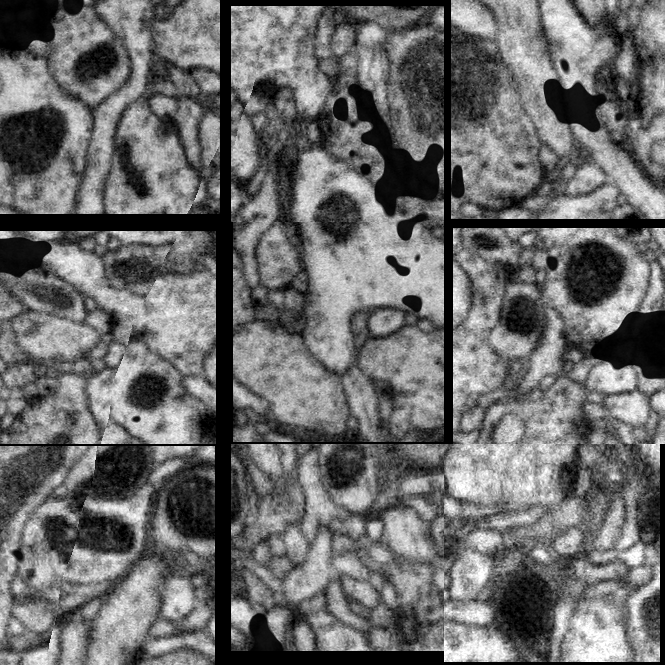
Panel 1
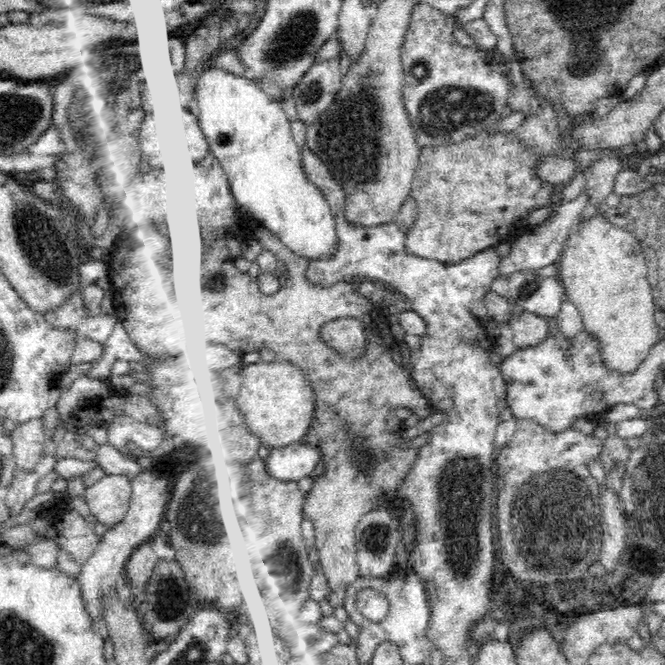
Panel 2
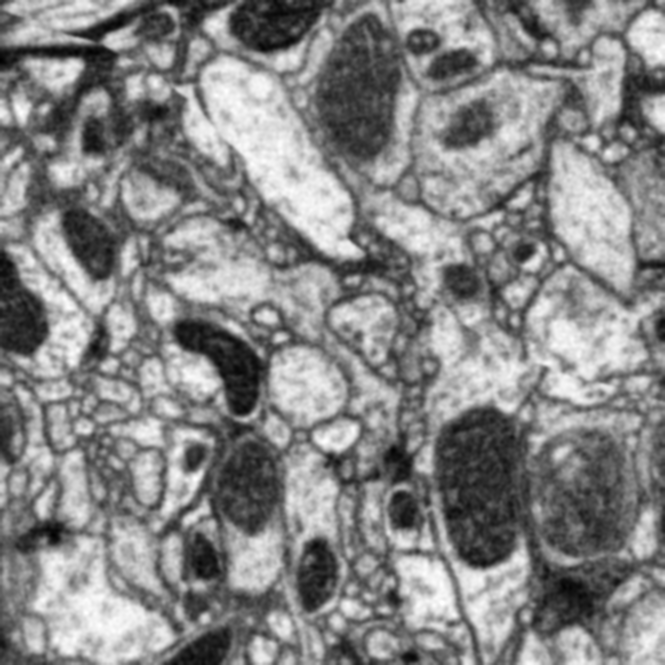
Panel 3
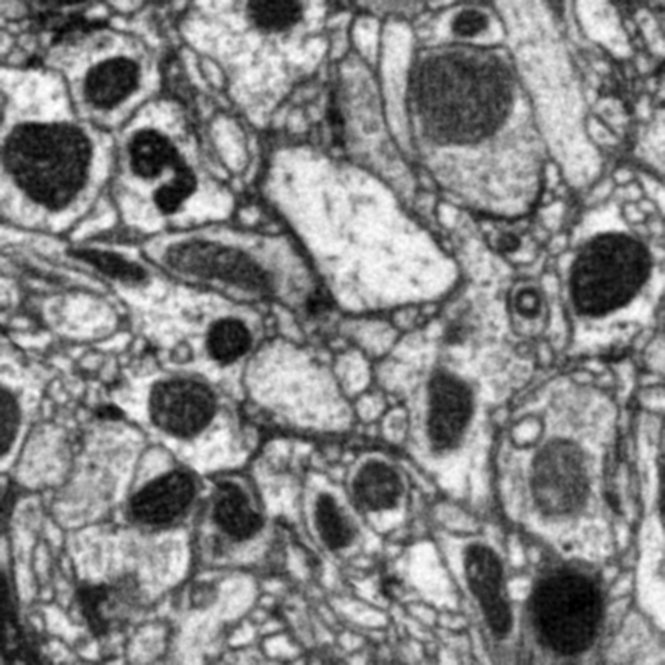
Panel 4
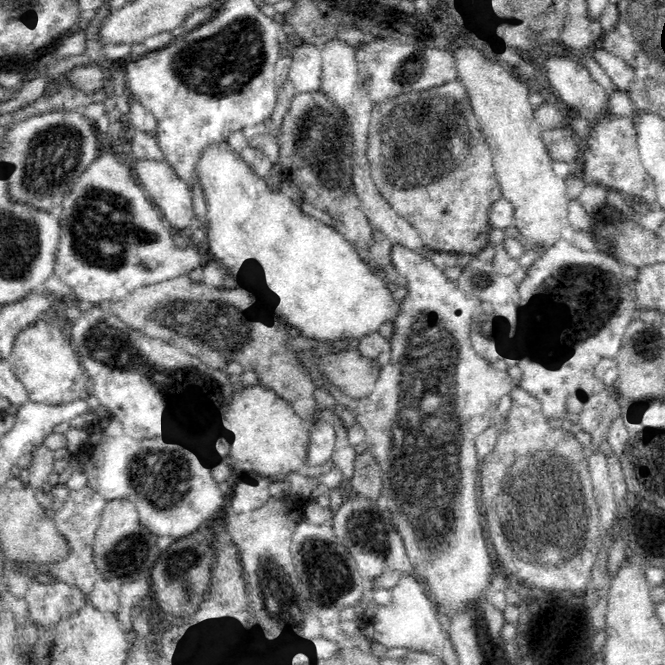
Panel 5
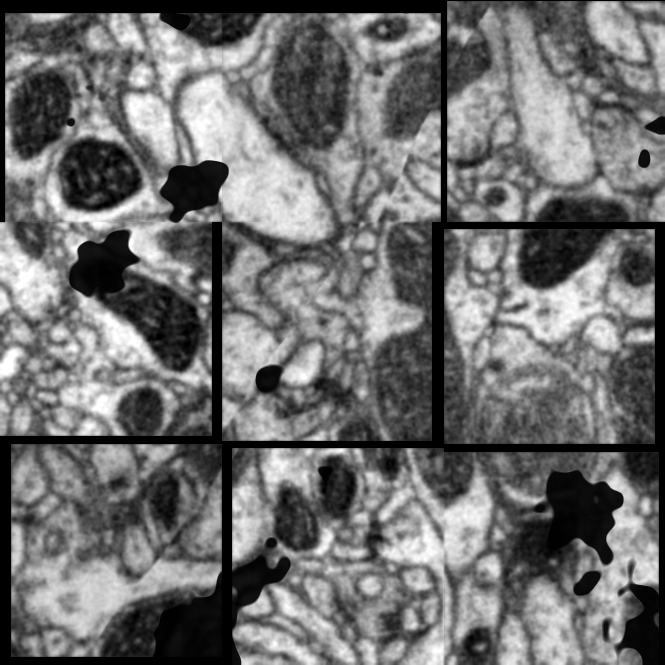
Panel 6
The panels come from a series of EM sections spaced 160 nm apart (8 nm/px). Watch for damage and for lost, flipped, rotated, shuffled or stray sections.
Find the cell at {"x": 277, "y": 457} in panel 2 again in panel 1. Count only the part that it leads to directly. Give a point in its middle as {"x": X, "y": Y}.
{"x": 363, "y": 251}

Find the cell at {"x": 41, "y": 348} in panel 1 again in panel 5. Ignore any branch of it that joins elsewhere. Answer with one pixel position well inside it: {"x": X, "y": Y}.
{"x": 43, "y": 359}

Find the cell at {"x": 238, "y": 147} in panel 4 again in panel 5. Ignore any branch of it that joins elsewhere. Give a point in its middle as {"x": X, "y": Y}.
{"x": 167, "y": 190}

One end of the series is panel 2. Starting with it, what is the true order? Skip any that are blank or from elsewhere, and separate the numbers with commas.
2, 3, 6, 5, 4, 1

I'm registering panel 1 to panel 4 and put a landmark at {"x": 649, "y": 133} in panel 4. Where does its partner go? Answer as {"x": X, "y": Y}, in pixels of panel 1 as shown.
{"x": 638, "y": 133}

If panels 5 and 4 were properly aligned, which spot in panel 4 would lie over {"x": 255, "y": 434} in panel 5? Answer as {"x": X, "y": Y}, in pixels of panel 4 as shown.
{"x": 280, "y": 383}

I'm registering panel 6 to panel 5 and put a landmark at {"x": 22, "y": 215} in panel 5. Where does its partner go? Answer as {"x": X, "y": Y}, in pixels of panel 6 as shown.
{"x": 21, "y": 154}

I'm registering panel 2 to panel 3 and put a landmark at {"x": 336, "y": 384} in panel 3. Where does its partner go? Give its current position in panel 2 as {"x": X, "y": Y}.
{"x": 313, "y": 405}

